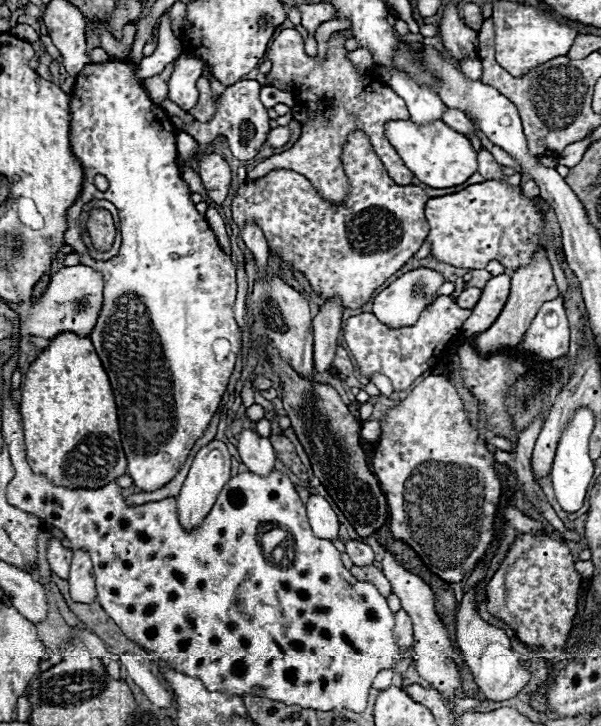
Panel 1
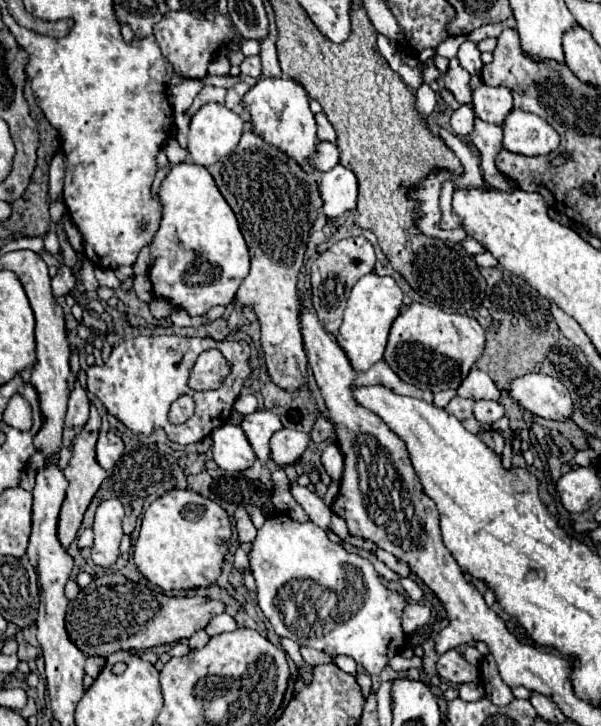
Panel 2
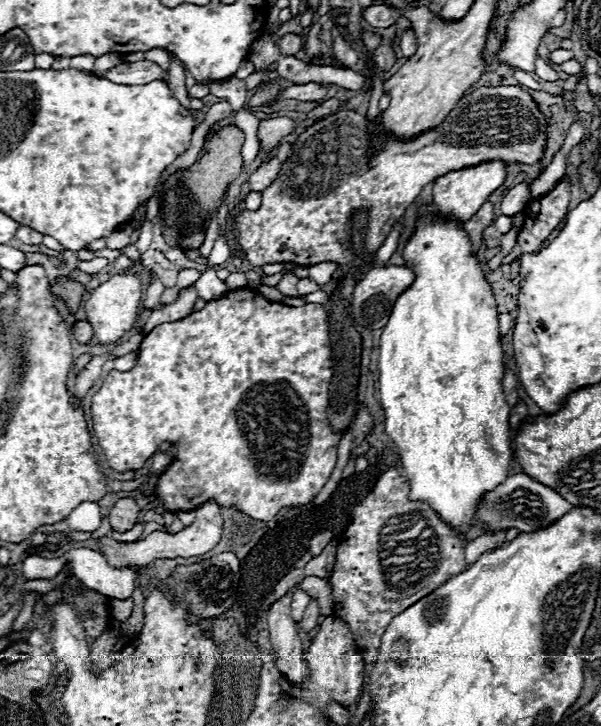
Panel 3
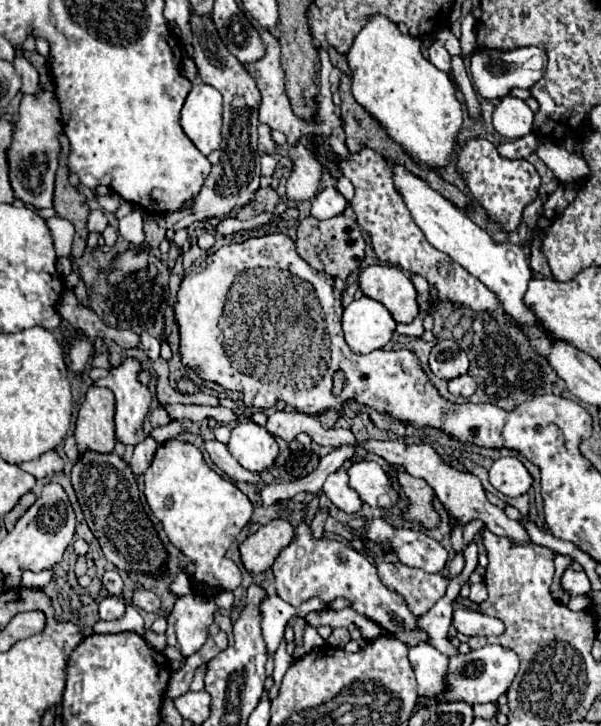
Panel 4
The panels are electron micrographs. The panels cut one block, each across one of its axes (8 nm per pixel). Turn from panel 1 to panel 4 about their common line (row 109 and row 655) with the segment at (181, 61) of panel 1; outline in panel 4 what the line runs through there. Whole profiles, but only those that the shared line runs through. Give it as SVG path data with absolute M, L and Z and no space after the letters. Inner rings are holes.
M188 594L178 598L168 616L168 645L180 650L184 658L196 654L206 642L214 612L216 604L208 596Z

